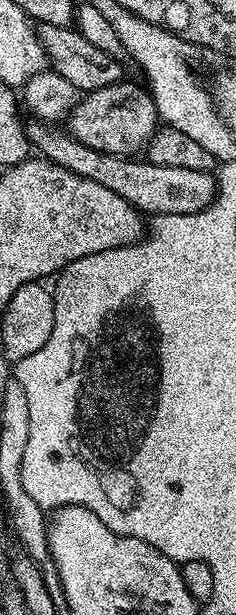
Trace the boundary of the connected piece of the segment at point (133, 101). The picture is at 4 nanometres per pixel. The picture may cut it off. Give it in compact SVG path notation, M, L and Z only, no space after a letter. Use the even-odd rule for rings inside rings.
M122 79L84 94L67 118L67 132L95 151L133 157L146 148L159 128L157 108L146 88Z

